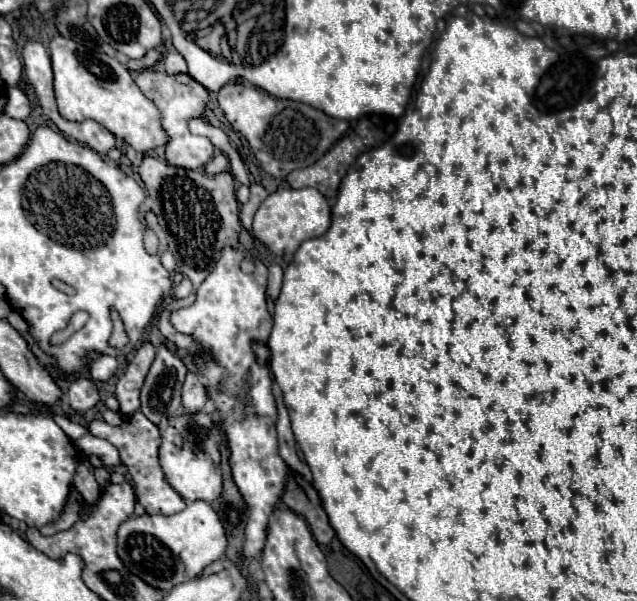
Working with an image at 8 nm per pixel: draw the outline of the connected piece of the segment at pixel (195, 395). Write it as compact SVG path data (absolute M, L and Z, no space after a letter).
M190 373L184 381L182 389L182 403L186 413L196 413L202 411L208 399L208 391L204 391L204 383L200 379L200 373Z

